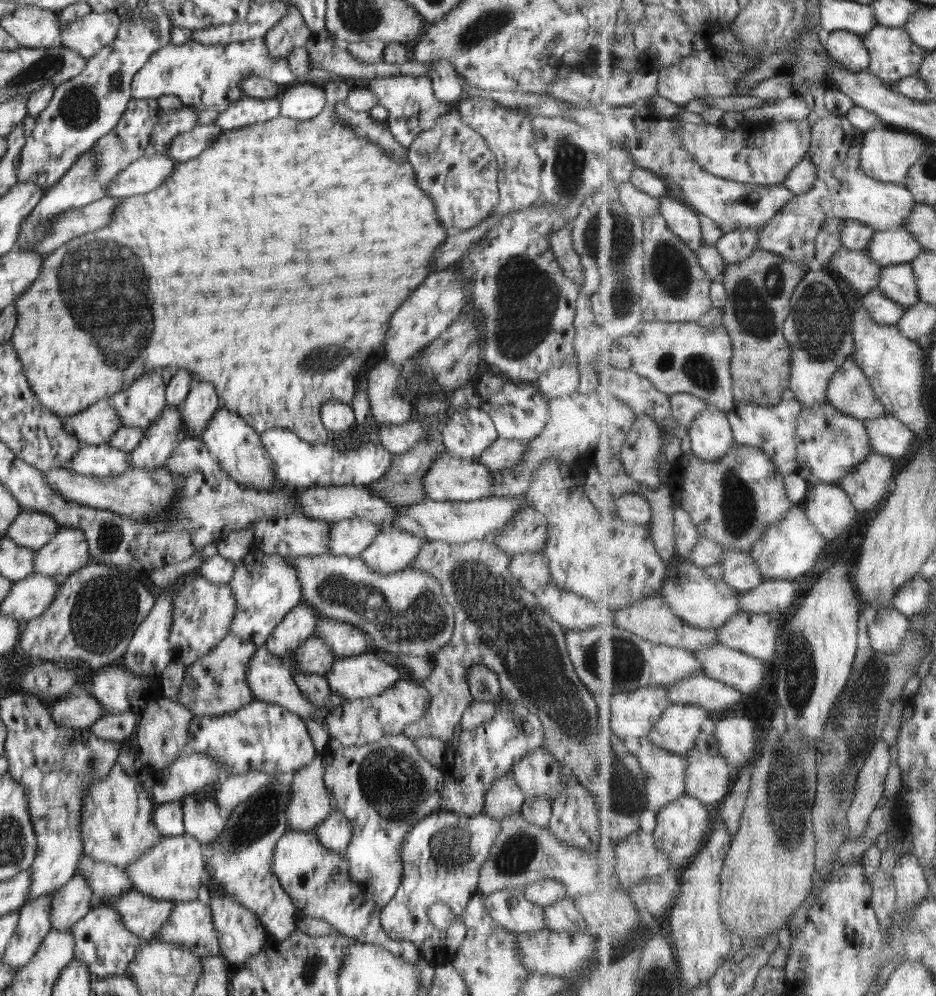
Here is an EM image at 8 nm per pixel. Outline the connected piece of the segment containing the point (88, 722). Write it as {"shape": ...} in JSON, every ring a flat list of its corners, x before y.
{"shape":[[70,696,70,698,62,699,62,702,58,702,58,704,54,704,54,706,52,706,52,712,54,712,54,714,51,715,50,711,50,716,52,716,52,720,54,720,54,724,56,724,56,726,62,726,62,728,72,728,72,729,90,728,92,727,92,725,94,725,94,723,96,723,96,721,98,721,98,719,102,718,102,716,106,714,104,712,104,708,100,706,100,702,98,702,98,699,92,698,92,696]]}

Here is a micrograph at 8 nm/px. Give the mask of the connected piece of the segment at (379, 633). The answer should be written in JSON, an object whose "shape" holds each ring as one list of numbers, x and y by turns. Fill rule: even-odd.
{"shape":[[332,554,289,557,289,563,297,570,298,578,302,585,302,602,311,605,324,617,332,618,340,622,347,622,348,624,358,627,364,634,367,634,371,644,377,649,386,652,406,654,408,656,423,656,424,658,434,660,434,657,436,657,435,654,452,640,455,629,455,612,453,606,447,601,447,598,443,593,441,582,436,577,433,577,428,571,422,572,421,570,413,569,412,567,406,567,400,572,391,572,390,574,375,573,367,567,367,564,362,560,362,557,336,556]]}

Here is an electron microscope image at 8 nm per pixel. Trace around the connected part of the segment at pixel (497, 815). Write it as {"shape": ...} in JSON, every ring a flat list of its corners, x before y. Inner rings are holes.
{"shape":[[511,774,492,782,485,797,483,812,500,821,505,816,520,813,525,795]]}

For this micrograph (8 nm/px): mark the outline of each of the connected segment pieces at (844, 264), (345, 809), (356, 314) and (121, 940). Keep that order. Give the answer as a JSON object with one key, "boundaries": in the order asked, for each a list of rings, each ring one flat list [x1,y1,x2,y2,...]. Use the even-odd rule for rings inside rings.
{"boundaries":[[[848,247,842,248,825,267,840,273,864,296,881,286,885,268,878,260,870,258,865,250,852,250]],[[404,733,394,737,396,746,390,746,390,758,384,750,376,752,374,746,372,750,360,746,341,746,332,737,322,753,322,762,325,764,324,785,333,796,336,810,344,813,354,827,353,839,343,854,349,866,350,878,359,886,366,902,374,904,379,911,391,901,400,886,403,871,400,849,406,835,419,820,442,809,441,793,444,787,444,776,439,765,422,758,413,738]],[[330,71,330,74,331,78,325,82,324,88,325,107,317,117,299,121,279,115,266,122,223,131,221,136,203,150,200,156,177,164,162,186,146,194,119,199,115,212,111,214,110,225,74,238,50,255,44,256,40,276,14,302,17,323,10,340,13,349,18,353,18,360,22,362,30,388,42,406,53,410,61,418,70,418,86,410,95,402,113,397,114,394,130,386,136,379,142,378,150,371,161,372,164,368,171,368,173,371,180,369,190,373,194,380,212,383,222,406,236,410,246,424,250,424,260,435,270,429,270,418,274,418,274,426,291,430,306,442,329,442,332,435,324,428,321,421,321,406,332,399,346,404,353,401,358,382,362,376,369,373,360,362,360,354,374,348,384,350,386,318,390,322,392,312,396,312,400,304,418,288,418,284,426,280,428,276,426,262,432,262,436,248,442,244,442,240,450,236,448,230,442,230,444,226,438,220,434,199,429,197,421,186,418,186,417,176,411,163,395,161,384,148,365,139,339,119,335,104,339,100,344,100,357,86,336,75,336,72],[346,350,356,352,356,360,352,364,352,372,348,372,348,378,346,378,346,356,348,356],[292,386,294,386,294,412,292,414,270,412,270,392,288,392]],[[104,904,94,906,70,930,75,942,74,959,80,959,89,968,93,980,96,977,126,974,128,965,137,958,145,942,124,926,122,915,116,909]]]}

